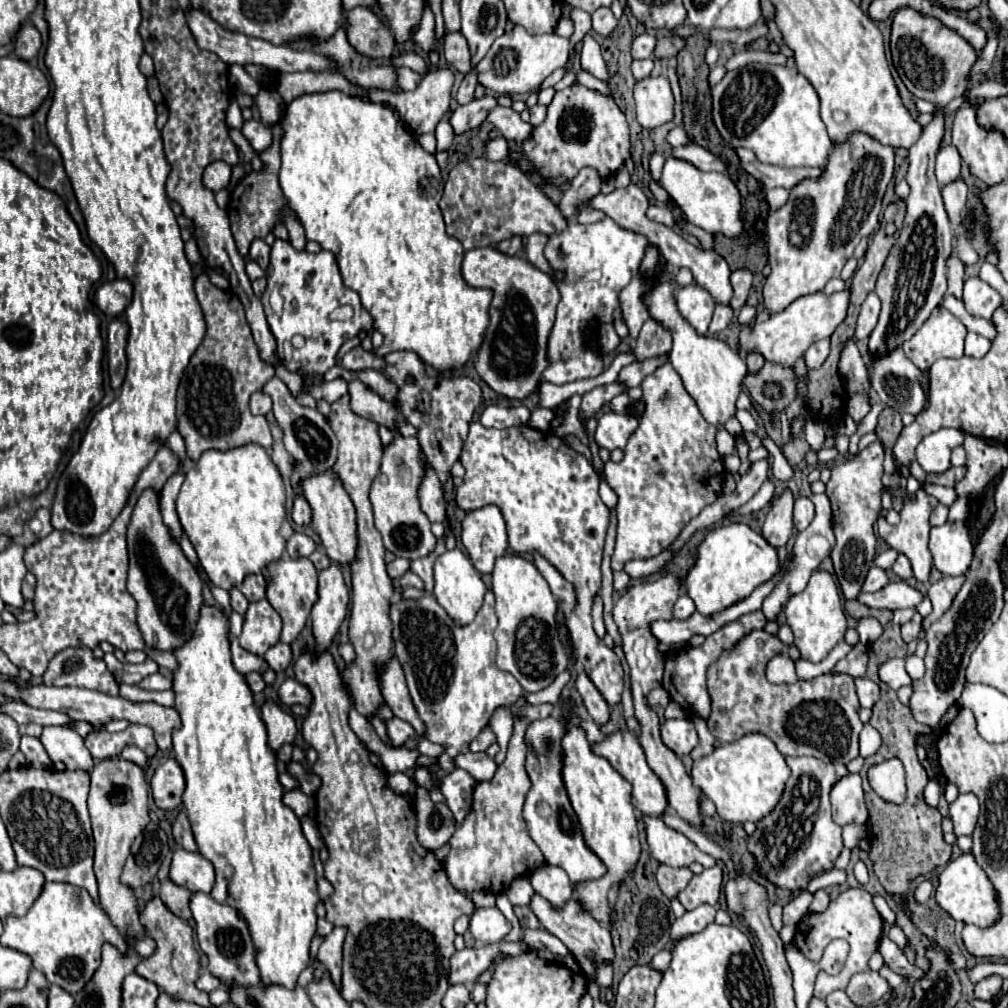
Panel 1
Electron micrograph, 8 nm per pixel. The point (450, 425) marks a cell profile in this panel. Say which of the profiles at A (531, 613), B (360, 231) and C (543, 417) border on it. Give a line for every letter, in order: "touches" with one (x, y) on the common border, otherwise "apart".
A: apart
B: touches (407, 350)
C: apart

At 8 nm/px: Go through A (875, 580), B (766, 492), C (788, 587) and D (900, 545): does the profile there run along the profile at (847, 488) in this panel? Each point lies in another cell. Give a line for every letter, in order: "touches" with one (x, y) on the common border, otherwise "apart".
A: touches (865, 578)
B: apart
C: touches (831, 523)
D: touches (874, 528)

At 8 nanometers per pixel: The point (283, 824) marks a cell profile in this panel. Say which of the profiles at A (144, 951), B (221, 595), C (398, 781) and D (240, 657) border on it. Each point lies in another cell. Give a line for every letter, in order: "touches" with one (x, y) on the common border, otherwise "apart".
A: apart
B: touches (222, 611)
C: apart
D: touches (232, 661)

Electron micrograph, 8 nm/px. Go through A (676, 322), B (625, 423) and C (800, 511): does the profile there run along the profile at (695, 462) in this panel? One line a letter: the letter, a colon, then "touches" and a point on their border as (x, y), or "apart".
A: touches (691, 396)
B: touches (632, 433)
C: apart

